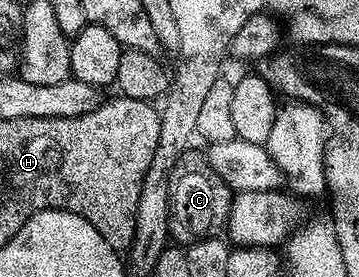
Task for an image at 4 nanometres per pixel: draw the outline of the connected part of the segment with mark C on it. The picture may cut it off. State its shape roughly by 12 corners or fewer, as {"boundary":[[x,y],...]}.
{"boundary":[[203,153],[170,175],[171,237],[191,244],[227,227],[233,190]]}

